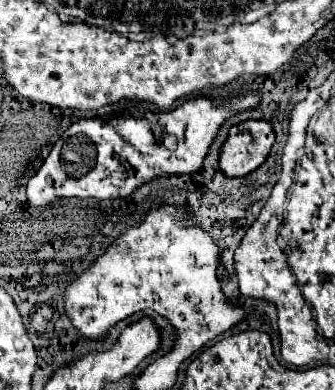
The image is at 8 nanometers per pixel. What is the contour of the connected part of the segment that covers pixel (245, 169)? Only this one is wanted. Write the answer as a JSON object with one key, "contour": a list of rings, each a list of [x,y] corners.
{"contour":[[[267,121],[233,125],[219,149],[219,171],[229,179],[245,177],[265,161],[273,141],[275,133]]]}

